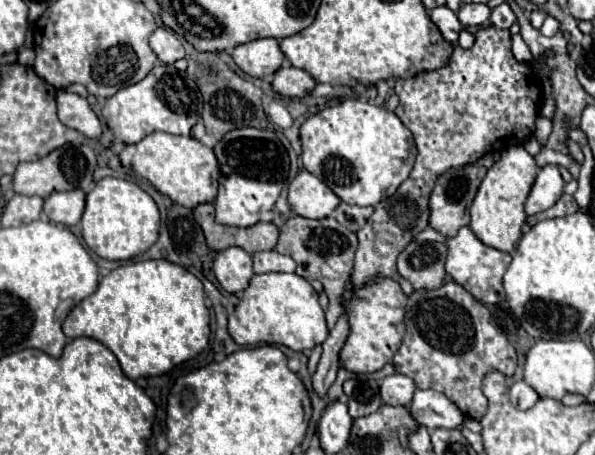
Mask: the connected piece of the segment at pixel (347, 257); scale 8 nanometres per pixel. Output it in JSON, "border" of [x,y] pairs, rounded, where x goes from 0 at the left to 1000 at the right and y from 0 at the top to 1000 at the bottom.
{"border":[[[491,473],[481,495],[471,503],[471,525],[464,538],[464,552],[474,560],[484,560],[497,574],[497,600],[514,613],[534,613],[548,631],[548,648],[555,657],[555,675],[548,684],[551,719],[558,723],[565,701],[578,688],[575,679],[575,644],[578,631],[592,604],[595,591],[595,556],[598,556],[598,512],[585,508],[578,495],[571,495],[565,481],[511,481],[501,473]]]}

